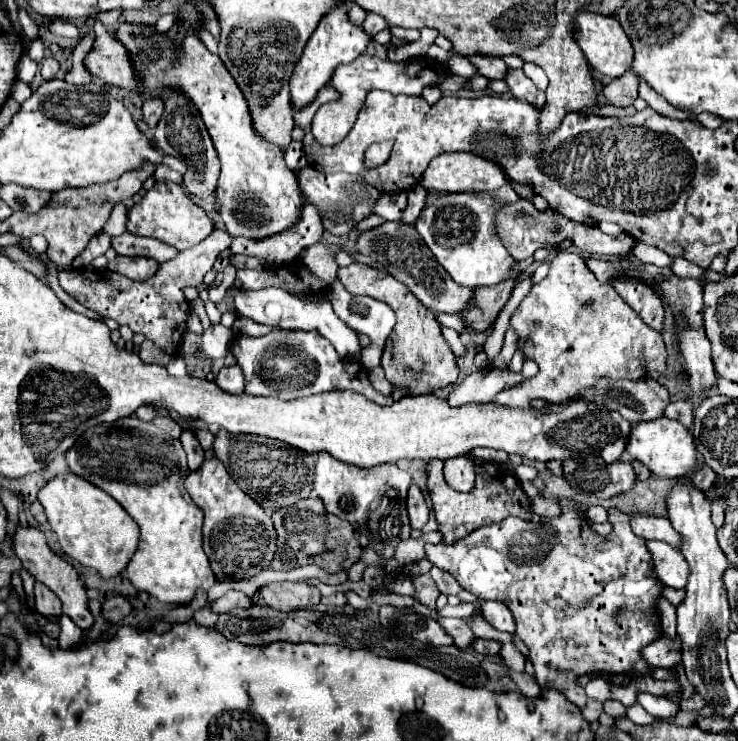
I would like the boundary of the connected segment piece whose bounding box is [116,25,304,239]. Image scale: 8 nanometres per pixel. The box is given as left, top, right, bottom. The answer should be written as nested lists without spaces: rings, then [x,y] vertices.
[[[122,25],[116,33],[116,39],[128,49],[134,69],[142,77],[144,93],[160,95],[160,91],[164,87],[180,89],[194,101],[194,105],[202,113],[204,125],[208,127],[208,133],[220,155],[220,161],[222,161],[222,173],[220,173],[218,187],[216,187],[216,213],[220,215],[222,223],[226,225],[226,231],[232,237],[242,235],[246,239],[266,239],[266,237],[272,237],[272,235],[282,233],[282,231],[290,229],[292,225],[296,225],[300,219],[300,213],[302,213],[302,205],[304,205],[304,197],[300,195],[296,173],[286,167],[282,147],[276,147],[276,145],[268,143],[266,139],[260,139],[260,135],[256,135],[256,129],[252,129],[252,117],[248,111],[248,103],[246,103],[240,87],[232,79],[232,75],[220,61],[220,57],[210,53],[196,35],[188,35],[184,39],[182,53],[176,53],[172,49],[172,39],[168,39],[162,33],[156,33],[156,29],[152,25]]]

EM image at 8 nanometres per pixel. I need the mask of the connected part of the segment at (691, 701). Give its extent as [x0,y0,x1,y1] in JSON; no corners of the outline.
[680,695,706,711]

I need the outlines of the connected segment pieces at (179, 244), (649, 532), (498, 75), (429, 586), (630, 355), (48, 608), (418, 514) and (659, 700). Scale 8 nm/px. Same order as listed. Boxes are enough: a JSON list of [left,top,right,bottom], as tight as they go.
[[126,181,214,251],[632,513,680,547],[470,57,508,79],[412,575,440,607],[492,251,666,407],[34,583,62,617],[406,485,430,529],[636,693,680,719]]

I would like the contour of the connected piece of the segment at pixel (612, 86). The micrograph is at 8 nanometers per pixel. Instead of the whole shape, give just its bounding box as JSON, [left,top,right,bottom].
[602,69,640,107]

